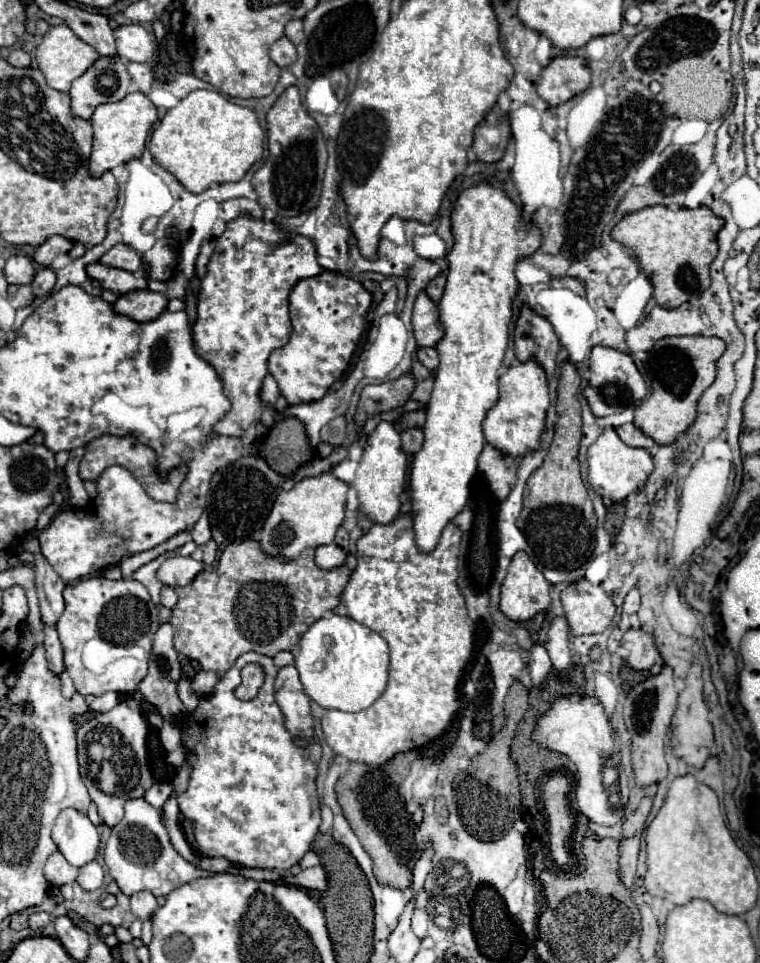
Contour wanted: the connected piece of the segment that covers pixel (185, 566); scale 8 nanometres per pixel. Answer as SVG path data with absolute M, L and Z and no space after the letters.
M170 556L158 568L156 578L166 586L186 586L194 580L194 576L204 570L202 562L192 560L190 556Z

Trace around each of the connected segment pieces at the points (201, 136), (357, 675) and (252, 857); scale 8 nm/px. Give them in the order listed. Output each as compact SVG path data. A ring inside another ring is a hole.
M194 90L180 104L166 112L150 138L150 154L164 170L168 170L188 192L204 192L212 182L238 182L248 168L262 158L264 132L250 108L226 100L216 90Z
M328 612L326 616L322 616L320 620L316 620L306 634L300 638L298 642L298 650L294 656L294 666L300 672L300 680L304 684L306 694L320 704L322 708L336 708L336 710L344 710L344 712L360 712L364 708L368 708L370 704L374 704L386 684L388 684L388 644L386 640L372 632L370 628L366 628L364 624L348 618L348 616L338 616Z
M246 652L242 654L234 666L220 678L220 682L214 686L214 692L200 698L198 700L198 710L194 710L192 714L186 714L182 718L182 750L186 754L186 762L190 764L190 782L188 782L188 790L184 794L178 796L178 806L180 812L194 824L194 836L198 842L198 852L200 856L224 856L228 860L232 860L238 866L250 866L250 868L276 868L276 870L290 870L294 864L298 864L302 860L302 856L310 850L310 844L314 840L314 836L318 834L318 826L320 826L320 798L316 792L316 776L318 776L318 764L320 764L320 756L322 756L322 746L318 742L318 738L314 736L306 746L298 746L292 738L292 734L288 732L286 724L284 724L284 714L280 710L280 706L274 700L274 674L278 672L278 668L274 666L270 656L258 654L258 652ZM252 660L262 660L262 666L266 670L266 680L258 692L258 696L250 702L242 702L234 696L234 688L240 684L240 670L244 664L252 662Z

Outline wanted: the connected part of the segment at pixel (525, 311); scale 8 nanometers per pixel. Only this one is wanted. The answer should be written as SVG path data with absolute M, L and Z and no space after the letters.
M522 306L514 326L516 358L522 362L534 356L536 362L544 368L546 376L552 378L558 348L560 348L560 342L550 322L544 316L532 312L528 306Z

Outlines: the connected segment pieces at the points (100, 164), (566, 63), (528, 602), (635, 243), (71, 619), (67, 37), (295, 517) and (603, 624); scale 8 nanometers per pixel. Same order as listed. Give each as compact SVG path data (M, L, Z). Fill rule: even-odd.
M132 92L118 102L98 106L90 118L92 130L94 130L92 154L90 154L90 174L94 178L98 178L104 172L112 170L114 166L120 166L134 158L140 158L144 152L146 136L148 136L152 124L156 122L156 118L158 118L156 106L142 92Z
M560 56L542 70L538 94L550 106L558 106L584 92L590 86L590 78L592 72L584 58Z
M516 552L500 586L500 610L510 620L528 620L548 606L548 580L526 552Z
M648 206L626 214L610 230L610 236L636 254L640 270L650 276L656 304L662 308L678 308L682 302L688 302L692 296L700 296L710 286L708 270L718 252L716 232L720 228L722 220L706 206L694 210Z
M94 576L66 586L64 600L66 610L56 628L64 648L66 672L74 680L76 690L82 696L102 696L110 690L132 694L148 672L152 636L160 626L158 610L148 590L130 578L106 580L104 576Z
M58 24L58 26L52 26L42 42L38 44L36 48L36 62L38 62L38 68L42 70L42 74L46 76L46 82L48 86L60 90L60 92L68 92L70 90L70 84L82 76L96 60L100 58L100 54L86 42L82 42L66 24Z
M330 472L316 478L304 478L292 490L282 490L262 526L260 546L266 556L296 560L304 548L318 548L330 544L346 512L348 484L334 478Z
M588 580L568 584L562 590L560 600L574 636L604 632L616 614L612 598L602 586L590 584Z

